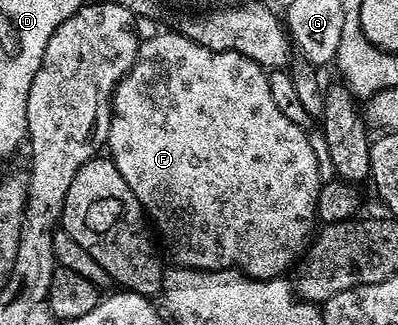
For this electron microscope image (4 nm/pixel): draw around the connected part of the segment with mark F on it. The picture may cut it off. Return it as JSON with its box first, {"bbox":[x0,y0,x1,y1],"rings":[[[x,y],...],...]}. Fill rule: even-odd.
{"bbox":[109,29,324,279],"rings":[[[170,29],[163,32],[163,35],[154,35],[151,39],[143,38],[139,42],[136,61],[116,85],[114,97],[110,100],[109,158],[114,160],[120,177],[128,181],[128,189],[136,193],[143,212],[152,220],[153,226],[162,230],[162,235],[178,262],[175,264],[196,271],[237,269],[249,275],[251,279],[272,279],[281,276],[282,270],[286,266],[289,268],[299,258],[300,252],[307,246],[315,230],[313,219],[316,219],[318,209],[318,192],[324,182],[324,176],[318,172],[319,152],[309,143],[304,128],[292,125],[292,121],[288,121],[288,117],[284,117],[284,113],[276,109],[276,101],[272,101],[270,80],[259,63],[235,51],[213,51],[192,41],[187,35],[175,33]]]}

